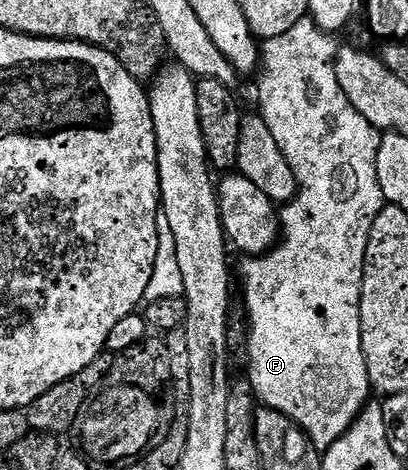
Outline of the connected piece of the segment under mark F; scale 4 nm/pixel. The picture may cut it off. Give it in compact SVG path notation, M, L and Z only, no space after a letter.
M306 18L297 25L293 25L289 33L281 33L281 37L273 37L262 44L261 72L263 71L263 76L259 79L257 111L262 115L265 125L269 125L269 133L273 133L273 141L277 141L285 161L289 161L295 180L299 183L299 190L295 198L282 204L279 215L281 234L275 246L266 254L243 259L243 299L247 302L247 323L251 326L251 336L247 339L247 351L251 354L251 375L249 374L251 390L255 392L262 406L264 403L265 406L280 411L280 416L294 421L296 428L305 435L307 431L306 438L320 453L332 447L351 428L356 417L362 413L365 404L370 400L367 398L372 398L373 395L361 341L361 293L363 292L365 249L369 245L369 233L373 229L373 221L377 221L377 217L383 212L385 206L381 181L377 177L377 149L381 135L372 123L365 121L365 117L357 113L357 109L353 109L349 97L345 97L335 72L337 43L331 39L334 38L328 32L319 28L310 18Z

